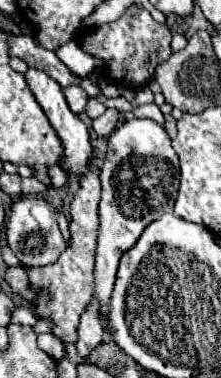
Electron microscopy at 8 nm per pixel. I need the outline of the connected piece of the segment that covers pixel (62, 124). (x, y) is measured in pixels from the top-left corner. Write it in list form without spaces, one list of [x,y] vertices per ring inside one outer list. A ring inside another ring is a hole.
[[[29,68],[29,70],[25,72],[25,80],[27,80],[33,96],[37,98],[39,106],[43,108],[45,116],[49,118],[53,130],[57,132],[57,136],[59,136],[59,140],[61,140],[63,156],[61,156],[61,160],[59,160],[59,166],[61,166],[67,174],[75,174],[75,176],[81,178],[83,174],[87,174],[87,170],[89,170],[89,166],[91,166],[91,162],[93,162],[93,148],[91,148],[91,142],[89,142],[89,130],[87,130],[87,126],[79,120],[77,114],[73,114],[73,112],[69,110],[61,86],[59,86],[53,78],[49,78],[45,72],[35,70],[35,68]]]

